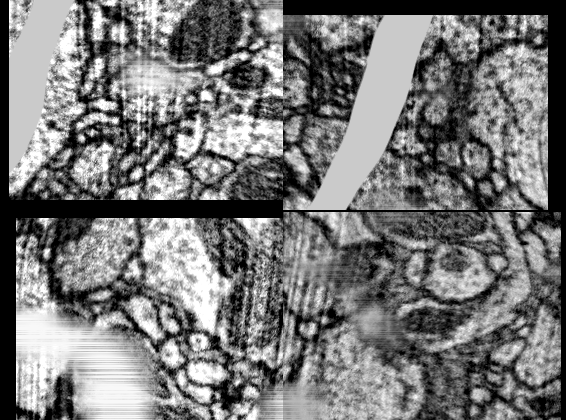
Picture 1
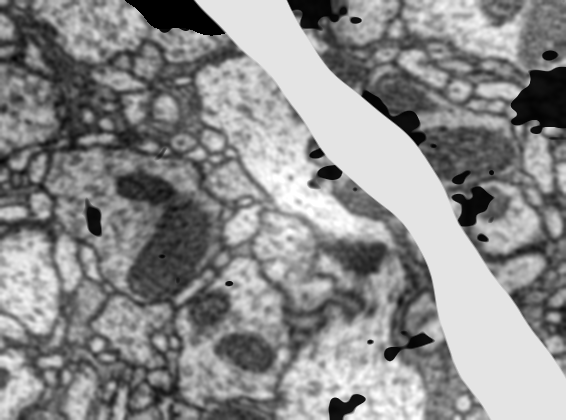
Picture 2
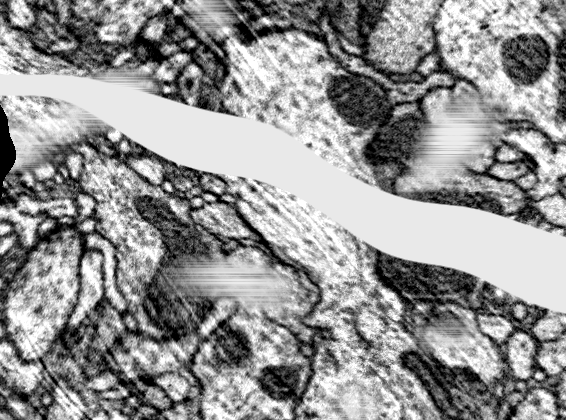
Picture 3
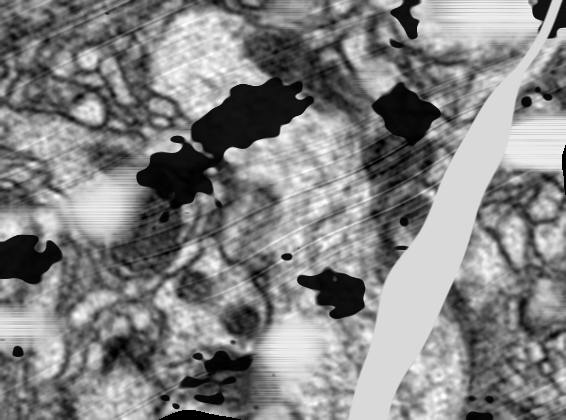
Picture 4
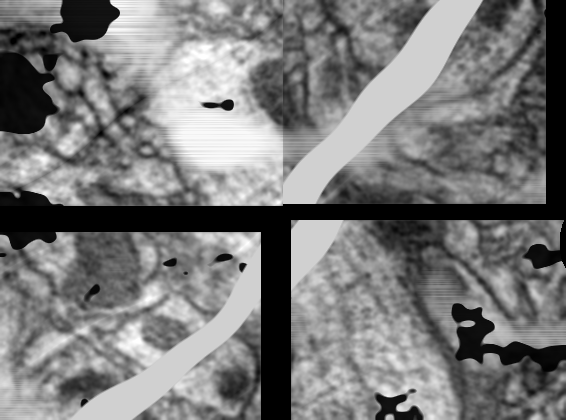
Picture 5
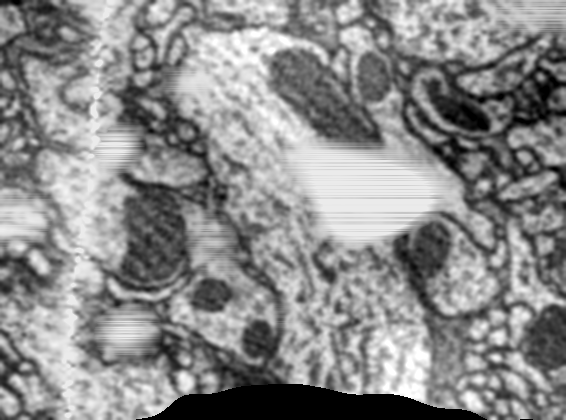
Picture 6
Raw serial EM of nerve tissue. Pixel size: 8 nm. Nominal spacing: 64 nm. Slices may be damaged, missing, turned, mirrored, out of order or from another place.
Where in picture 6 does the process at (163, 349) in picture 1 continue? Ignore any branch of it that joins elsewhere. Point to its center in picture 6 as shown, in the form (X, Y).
(432, 137)

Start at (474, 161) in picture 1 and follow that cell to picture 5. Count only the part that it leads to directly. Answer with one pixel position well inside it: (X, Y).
(158, 138)

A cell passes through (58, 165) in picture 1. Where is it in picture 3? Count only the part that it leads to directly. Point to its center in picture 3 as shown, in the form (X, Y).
(16, 407)

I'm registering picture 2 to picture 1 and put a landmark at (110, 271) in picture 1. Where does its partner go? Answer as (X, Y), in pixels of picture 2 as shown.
(371, 36)

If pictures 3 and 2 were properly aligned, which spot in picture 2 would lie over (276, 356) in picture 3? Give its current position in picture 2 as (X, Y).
(257, 324)

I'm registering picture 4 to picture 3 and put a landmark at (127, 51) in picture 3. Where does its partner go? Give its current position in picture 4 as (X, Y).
(38, 37)

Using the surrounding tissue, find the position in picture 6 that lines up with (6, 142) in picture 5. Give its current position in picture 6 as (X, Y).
(29, 144)

